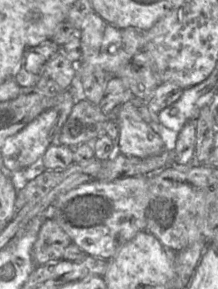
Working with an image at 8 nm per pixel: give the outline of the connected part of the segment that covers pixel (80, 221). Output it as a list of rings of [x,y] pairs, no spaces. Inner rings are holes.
[[[141,175],[110,182],[85,182],[60,194],[40,216],[54,219],[87,255],[112,259],[137,233],[146,230],[146,208],[149,201],[148,178]]]

